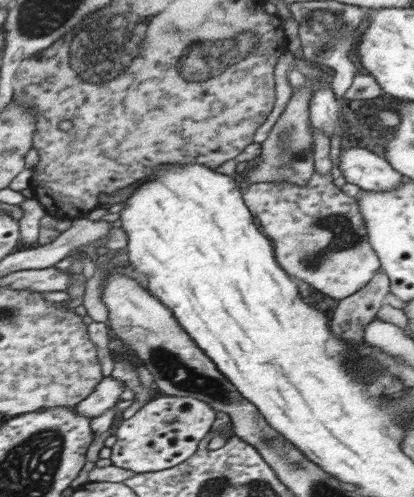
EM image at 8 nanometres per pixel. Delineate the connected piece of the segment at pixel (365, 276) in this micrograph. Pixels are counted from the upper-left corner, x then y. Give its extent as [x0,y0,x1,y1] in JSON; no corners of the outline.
[243,172,380,301]

